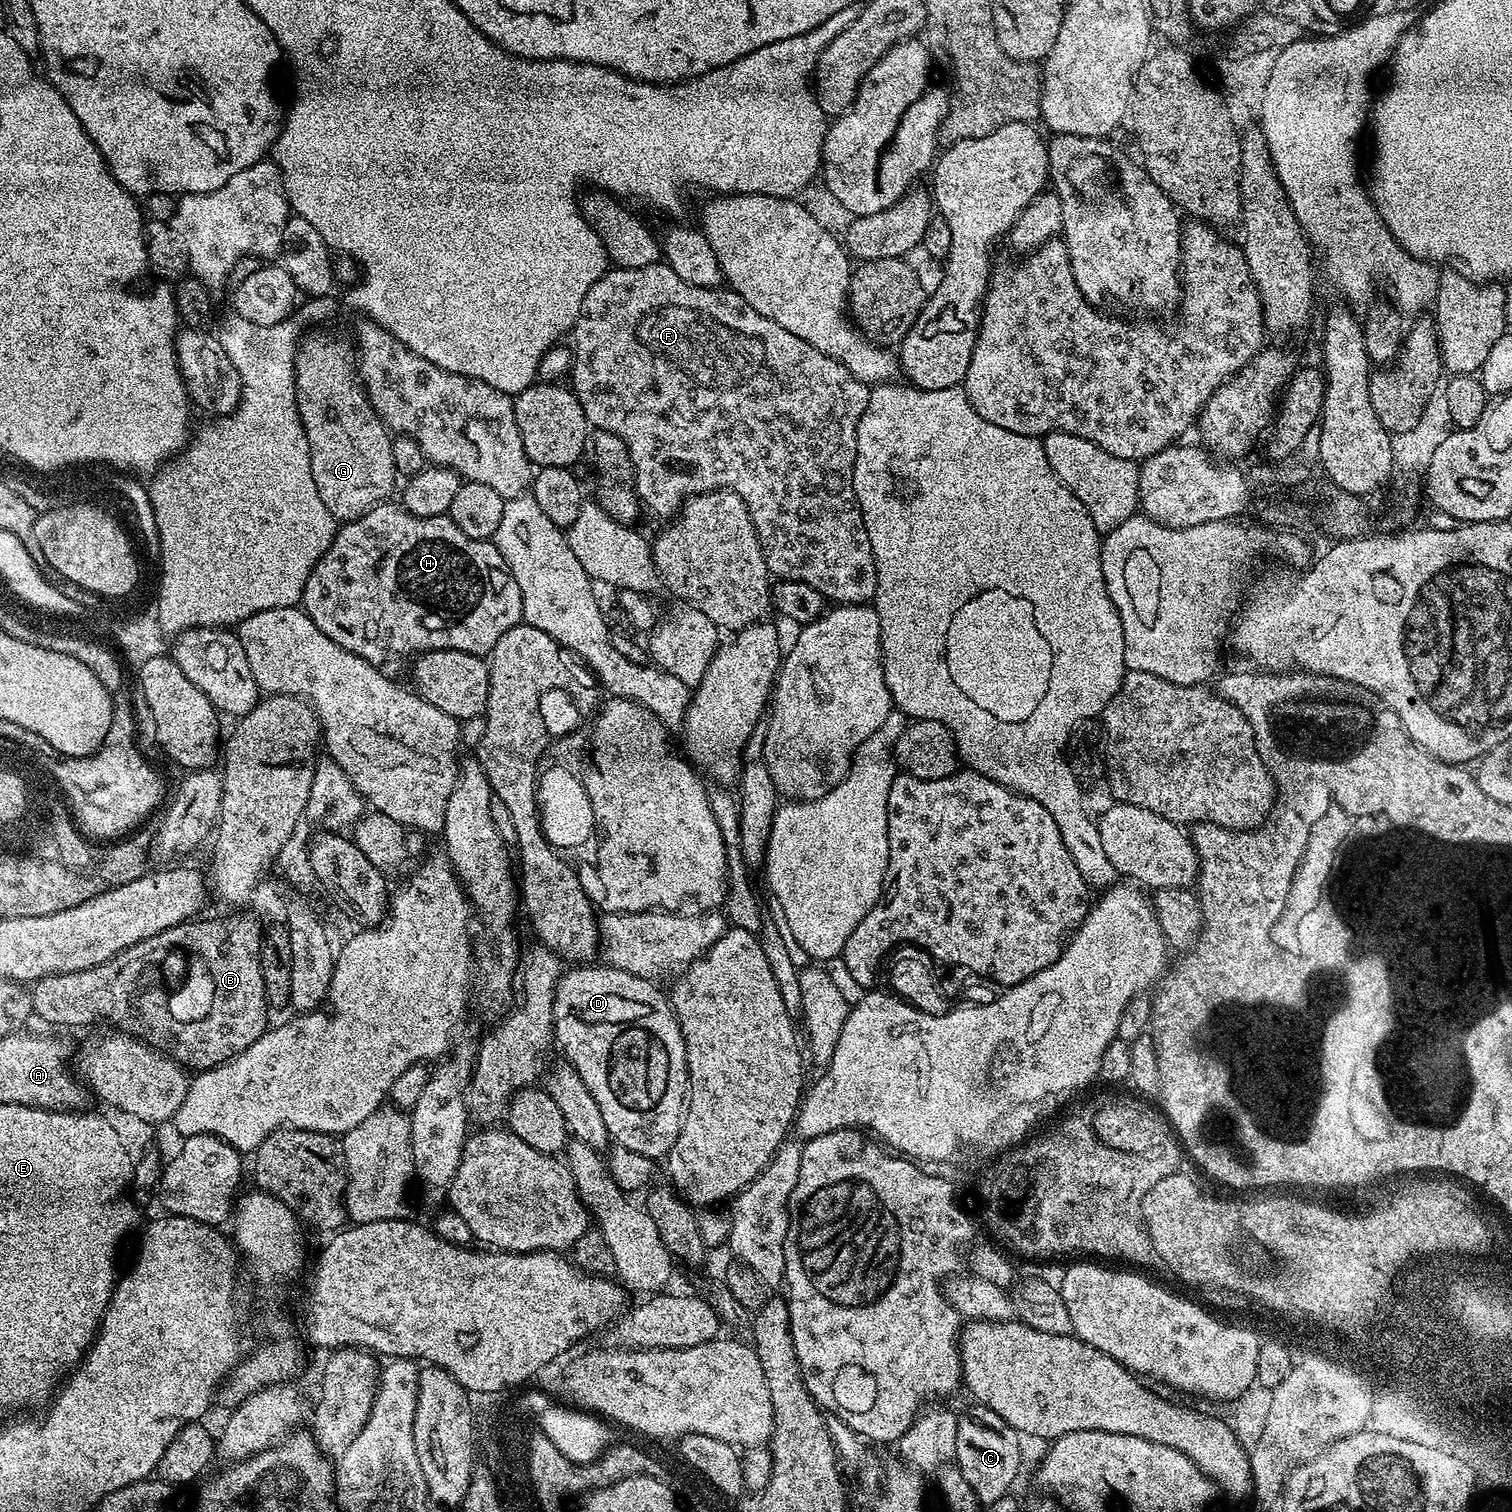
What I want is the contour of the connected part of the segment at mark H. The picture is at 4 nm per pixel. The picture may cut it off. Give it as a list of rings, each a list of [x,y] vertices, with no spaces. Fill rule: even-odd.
[[[385,502],[374,506],[365,516],[347,521],[337,531],[326,554],[322,554],[322,558],[314,566],[310,578],[306,578],[302,601],[304,611],[312,619],[314,626],[318,626],[318,630],[322,630],[322,634],[326,634],[334,642],[338,642],[338,646],[358,654],[364,660],[369,660],[375,665],[379,665],[380,660],[387,658],[391,648],[396,652],[412,652],[411,654],[436,650],[458,650],[481,658],[487,657],[494,650],[498,640],[524,619],[522,590],[518,590],[518,582],[514,582],[514,574],[509,570],[507,562],[504,561],[492,540],[466,538],[466,534],[462,534],[462,530],[458,530],[458,526],[454,526],[454,522],[447,514],[434,518],[418,518],[406,511],[399,503],[392,503]]]

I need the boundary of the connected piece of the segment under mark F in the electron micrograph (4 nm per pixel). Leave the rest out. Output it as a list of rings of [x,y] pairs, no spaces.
[[[665,262],[642,269],[616,266],[605,272],[602,279],[590,286],[582,302],[580,317],[576,319],[575,336],[576,357],[572,360],[570,387],[582,402],[582,410],[593,429],[609,432],[624,440],[632,459],[636,495],[647,511],[649,508],[656,516],[672,518],[694,496],[700,496],[703,492],[731,490],[739,494],[742,502],[746,502],[764,551],[764,561],[773,577],[806,582],[823,594],[825,601],[837,605],[875,601],[876,563],[854,490],[858,422],[866,410],[869,385],[852,374],[845,364],[802,342],[802,338],[790,334],[790,330],[782,330],[778,322],[770,322],[770,318],[758,314],[758,310],[751,308],[738,293],[691,285]]]

